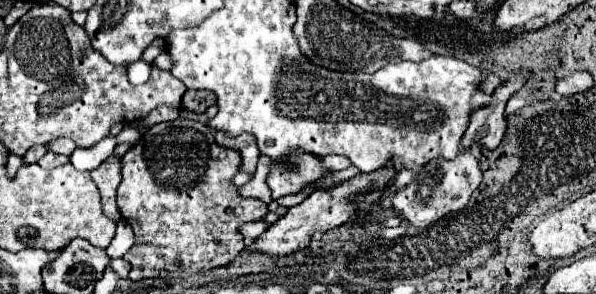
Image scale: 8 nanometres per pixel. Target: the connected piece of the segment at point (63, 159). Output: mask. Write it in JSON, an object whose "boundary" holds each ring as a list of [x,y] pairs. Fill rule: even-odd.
{"boundary":[[[47,151],[47,153],[39,159],[39,165],[45,167],[45,169],[53,169],[53,167],[59,167],[59,165],[65,165],[65,163],[69,163],[69,157],[67,157],[67,155],[53,153],[53,151]]]}

